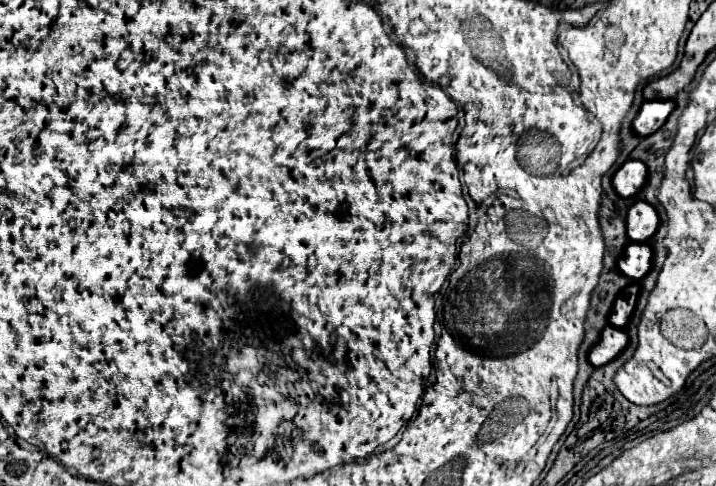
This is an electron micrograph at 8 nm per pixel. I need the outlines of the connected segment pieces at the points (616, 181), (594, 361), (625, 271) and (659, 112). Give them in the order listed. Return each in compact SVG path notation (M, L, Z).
M630 159L630 161L622 163L622 167L614 173L612 187L620 197L634 197L642 189L646 177L648 177L646 165Z
M606 325L600 333L598 343L588 351L588 361L592 367L602 367L612 361L628 343L628 335L612 325Z
M630 243L624 247L620 261L616 265L624 277L642 279L650 271L650 259L652 251L646 243Z
M646 101L632 121L634 135L646 137L646 135L652 135L654 131L658 131L664 125L664 121L672 109L674 109L672 101Z

